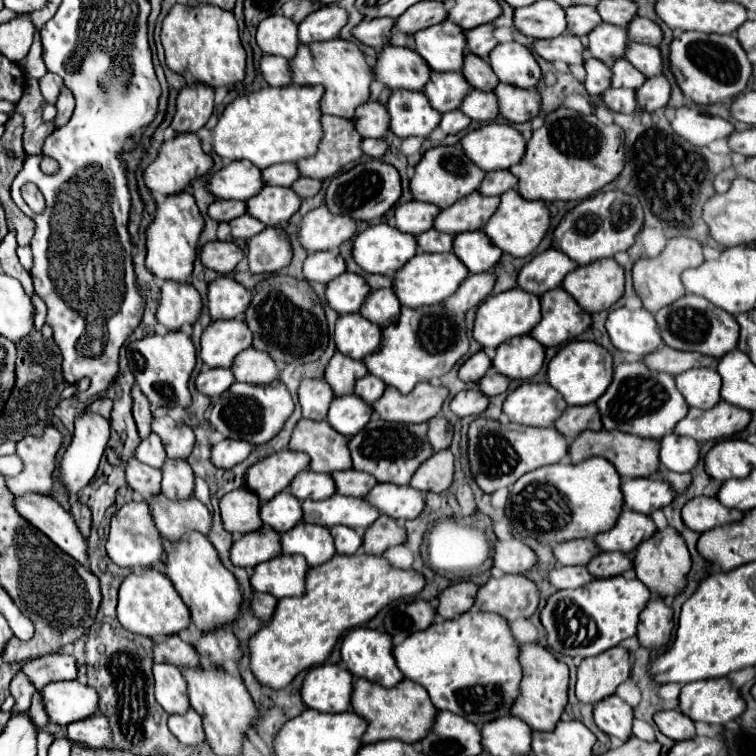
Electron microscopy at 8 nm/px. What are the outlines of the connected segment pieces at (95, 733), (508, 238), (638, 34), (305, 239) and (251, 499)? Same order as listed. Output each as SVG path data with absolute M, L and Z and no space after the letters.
M94 715L86 721L78 721L68 725L68 735L72 743L86 745L90 749L112 749L112 733L108 719L104 715Z
M514 189L504 193L500 199L502 199L502 203L500 203L498 211L490 217L488 225L484 227L484 233L492 239L494 245L498 245L504 253L510 253L512 257L532 255L550 227L548 205L544 201L528 201L528 199L520 197L520 193Z
M644 17L632 19L632 23L628 25L628 35L632 41L644 43L644 45L658 47L662 43L662 29L654 21Z
M326 205L310 211L298 229L300 243L310 251L334 251L356 233L356 219L348 215L334 215Z
M246 487L226 493L220 499L220 513L224 529L230 533L252 533L262 527L260 499Z

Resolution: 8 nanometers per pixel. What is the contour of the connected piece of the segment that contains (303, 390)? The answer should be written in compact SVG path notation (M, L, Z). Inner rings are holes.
M304 379L300 383L298 397L302 405L302 417L312 421L324 421L334 393L322 379Z

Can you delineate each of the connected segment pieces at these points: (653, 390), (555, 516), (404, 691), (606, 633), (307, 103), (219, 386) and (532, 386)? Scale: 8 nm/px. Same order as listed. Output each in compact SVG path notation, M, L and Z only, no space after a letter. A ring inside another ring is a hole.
M644 361L636 363L624 363L614 369L614 379L606 393L596 401L604 429L618 429L624 433L632 433L638 437L650 437L650 439L662 439L664 435L672 433L676 423L686 417L688 403L676 389L676 381L668 373L652 371L646 367Z
M590 457L582 463L554 463L522 475L506 501L506 517L522 537L546 537L550 543L564 543L580 537L596 537L612 529L624 507L620 475L604 457Z
M366 679L354 681L352 709L368 721L368 729L362 735L362 743L378 743L382 739L398 739L404 743L416 743L428 729L432 729L432 717L436 717L436 707L432 705L426 689L410 679L404 679L394 689L384 689Z
M610 577L594 579L580 589L564 589L554 593L540 613L542 625L548 633L548 647L556 653L586 659L600 655L620 641L636 635L636 625L646 601L652 597L650 589L638 579Z
M294 83L288 87L264 87L250 95L242 95L218 117L218 123L212 129L212 149L224 159L248 159L260 169L312 157L318 151L322 137L322 95L324 87L320 85L300 87Z
M204 369L198 377L196 377L196 387L198 391L202 391L204 395L208 395L210 399L216 399L220 393L224 393L226 389L230 389L230 385L234 383L234 375L230 369Z
M522 383L504 401L508 421L528 427L550 427L564 413L566 401L548 383Z

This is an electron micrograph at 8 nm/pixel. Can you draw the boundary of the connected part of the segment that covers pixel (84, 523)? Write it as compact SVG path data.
M76 501L72 505L72 511L70 513L72 513L78 529L84 533L84 537L88 537L90 535L90 527L92 527L92 513L90 513L90 509L84 503Z

